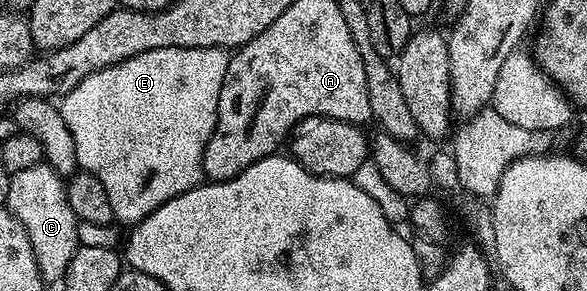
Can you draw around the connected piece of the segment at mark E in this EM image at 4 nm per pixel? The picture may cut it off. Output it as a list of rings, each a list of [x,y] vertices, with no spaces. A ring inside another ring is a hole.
[[[157,48],[88,74],[61,97],[60,111],[75,143],[77,167],[100,178],[120,225],[138,224],[152,210],[203,183],[202,159],[218,121],[220,86],[231,53],[225,48]]]

